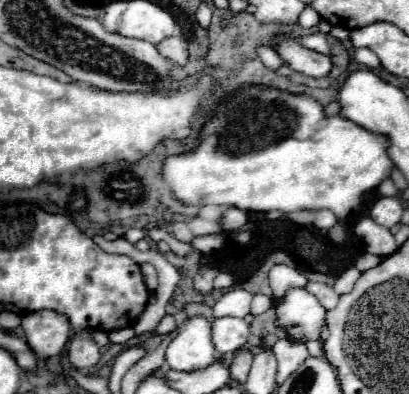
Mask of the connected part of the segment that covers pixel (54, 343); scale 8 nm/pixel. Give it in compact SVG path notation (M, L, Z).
M55 310L29 312L23 316L21 326L27 334L29 346L41 358L59 354L71 340L71 332L73 332L69 318Z

